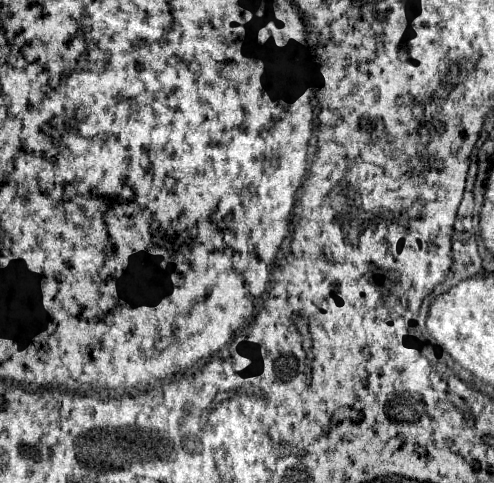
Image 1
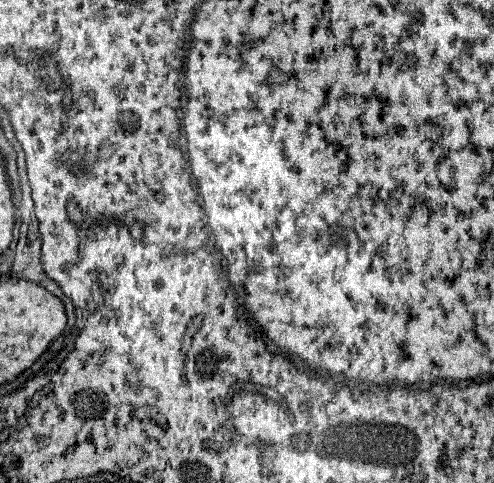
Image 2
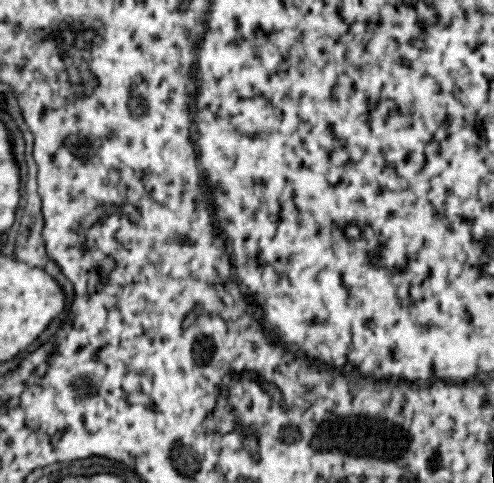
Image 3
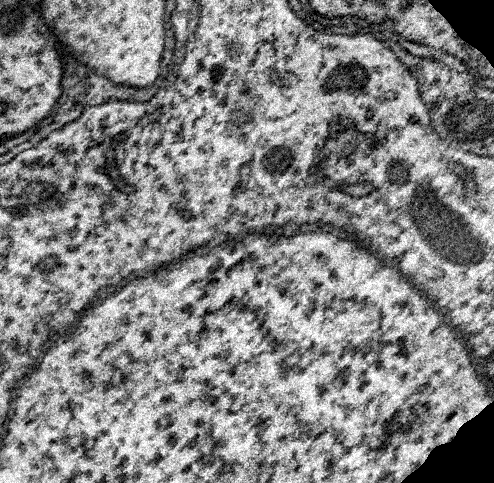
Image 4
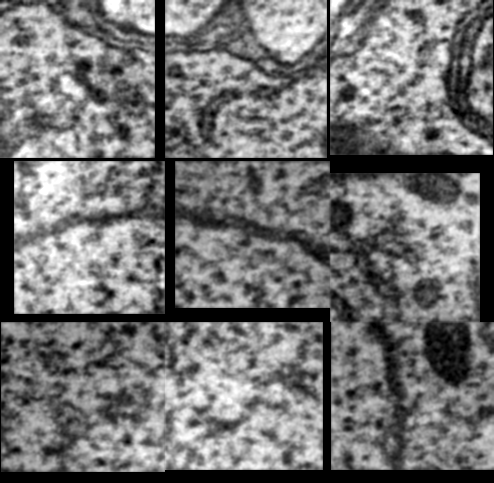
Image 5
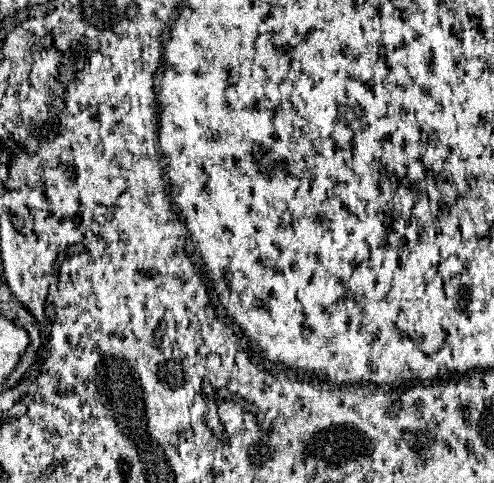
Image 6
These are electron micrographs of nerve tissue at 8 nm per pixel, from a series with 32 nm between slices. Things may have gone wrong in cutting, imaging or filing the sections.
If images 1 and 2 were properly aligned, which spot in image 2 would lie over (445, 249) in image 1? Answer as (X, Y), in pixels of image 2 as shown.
(48, 249)

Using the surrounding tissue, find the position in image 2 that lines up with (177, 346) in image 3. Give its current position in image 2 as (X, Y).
(180, 356)

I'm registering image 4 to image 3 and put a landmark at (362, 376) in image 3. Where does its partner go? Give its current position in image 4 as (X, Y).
(401, 266)

